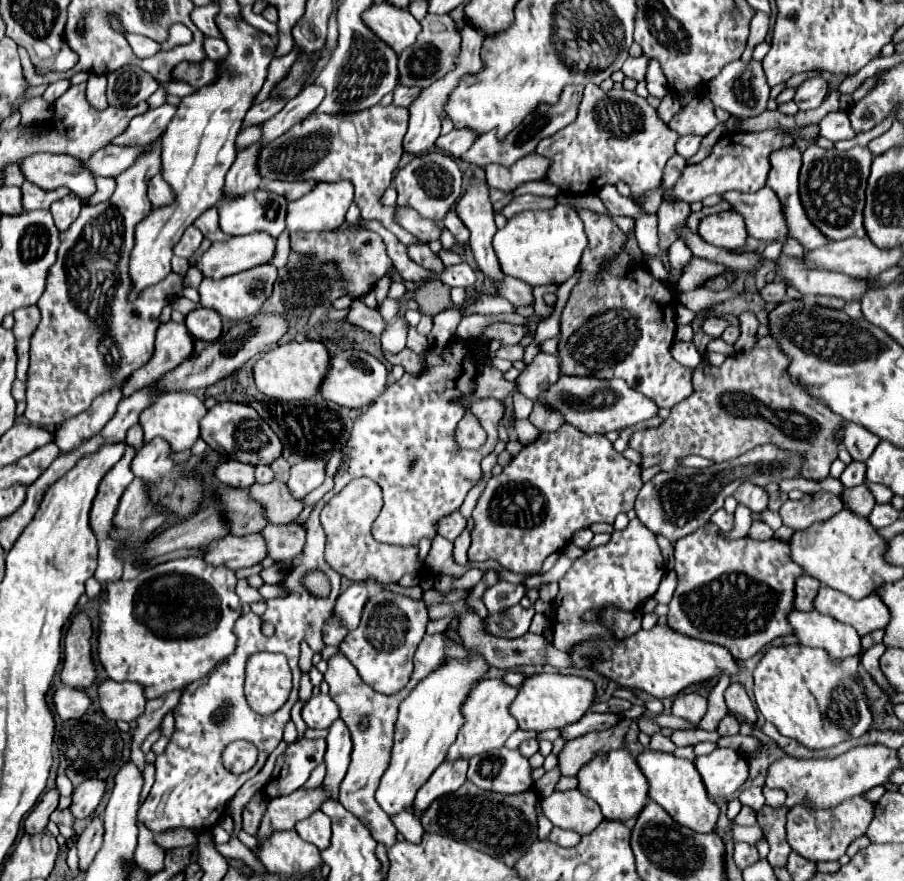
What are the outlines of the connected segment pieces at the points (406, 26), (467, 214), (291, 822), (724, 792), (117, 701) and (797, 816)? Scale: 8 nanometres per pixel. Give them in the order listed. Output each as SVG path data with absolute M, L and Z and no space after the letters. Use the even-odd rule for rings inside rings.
M388 3L368 7L362 13L362 21L398 55L406 47L410 47L420 33L420 23L412 17L412 13L404 9L396 9Z
M472 185L456 201L454 209L470 231L470 247L478 267L484 273L488 273L488 277L496 283L502 277L502 271L492 247L496 225L494 225L494 209L488 193L490 193L488 185Z
M316 787L312 791L298 789L290 795L276 797L268 803L266 815L260 823L258 829L258 845L268 839L268 835L276 831L286 831L294 829L294 825L306 817L310 817L316 809L320 809L322 801L326 801L328 795L324 793L322 787Z
M714 749L694 759L710 797L728 797L742 787L748 777L748 761L732 749Z
M104 679L98 685L98 699L104 715L112 721L134 721L146 707L144 689L138 683Z
M856 795L852 799L844 799L840 807L832 807L828 811L808 811L808 807L792 807L786 821L788 843L790 847L800 853L804 859L814 863L818 861L838 861L848 845L866 833L874 815L874 803L864 799L864 795Z

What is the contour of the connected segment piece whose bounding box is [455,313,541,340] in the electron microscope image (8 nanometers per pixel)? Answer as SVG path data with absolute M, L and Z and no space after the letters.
M517 313L464 315L456 329L455 336L462 340L478 338L478 335L482 332L484 327L487 327L496 321L506 321L508 323L520 325L529 324L530 322L539 323L541 320L535 313L529 318L525 318Z

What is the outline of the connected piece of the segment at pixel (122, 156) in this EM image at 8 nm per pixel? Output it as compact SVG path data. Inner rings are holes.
M108 145L102 147L92 155L92 159L80 161L80 167L90 171L94 177L116 177L122 173L126 167L130 167L136 157L146 151L146 147L118 147L118 145Z

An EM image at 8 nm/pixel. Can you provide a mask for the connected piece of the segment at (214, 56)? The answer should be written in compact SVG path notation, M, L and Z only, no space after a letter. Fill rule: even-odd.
M206 37L204 39L204 51L206 51L206 57L212 59L212 61L218 61L226 55L226 43L222 39L216 39L216 37Z

